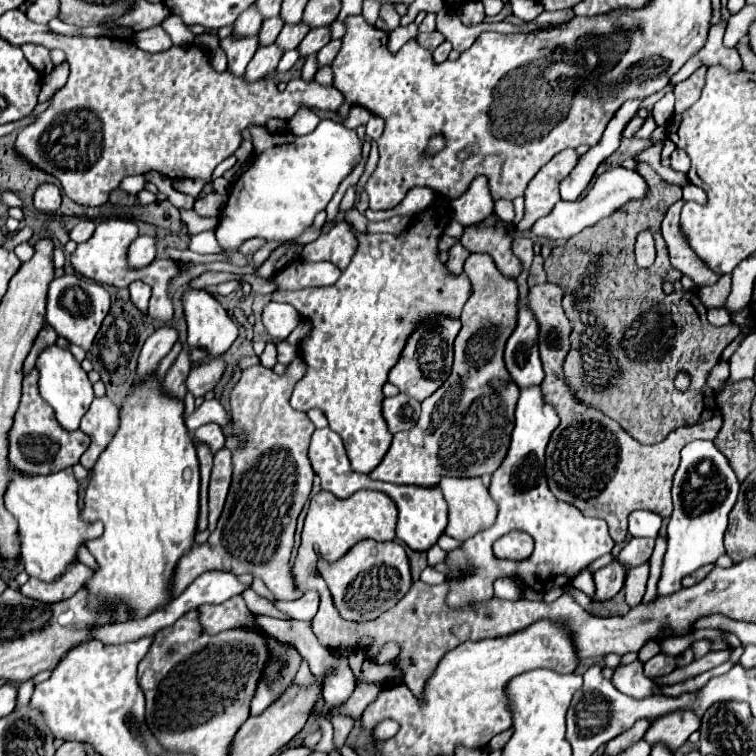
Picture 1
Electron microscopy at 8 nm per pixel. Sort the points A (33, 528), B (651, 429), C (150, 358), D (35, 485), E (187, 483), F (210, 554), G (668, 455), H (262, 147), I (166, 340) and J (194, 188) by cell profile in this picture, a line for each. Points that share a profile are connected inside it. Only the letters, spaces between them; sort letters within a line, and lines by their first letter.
A D
B
C I
E
F
G
H
J

